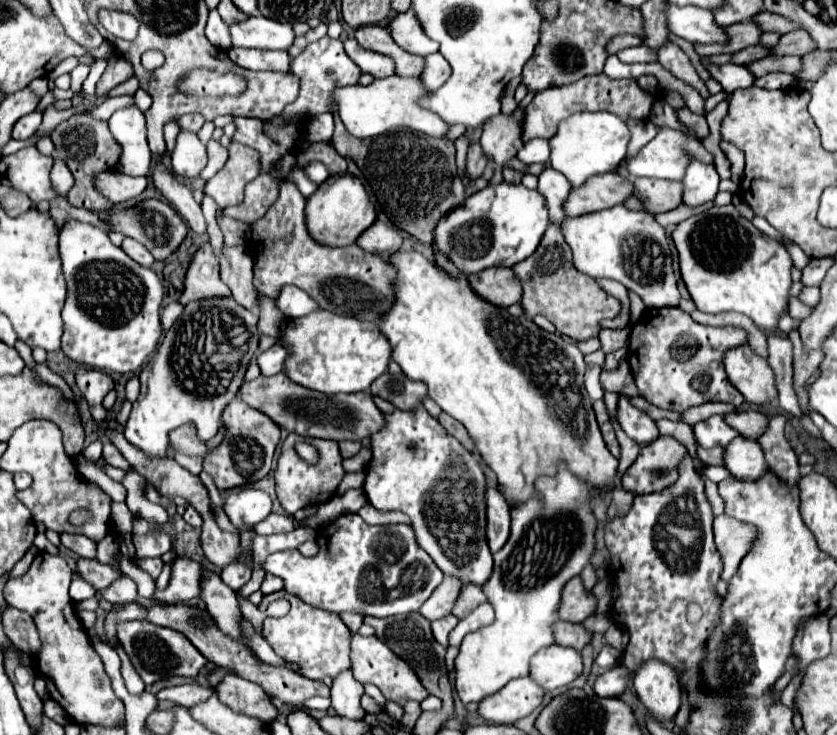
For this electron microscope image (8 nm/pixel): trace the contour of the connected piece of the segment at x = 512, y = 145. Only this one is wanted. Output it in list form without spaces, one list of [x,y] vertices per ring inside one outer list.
[[[517,106],[511,114],[499,112],[497,116],[489,118],[489,122],[485,122],[481,146],[489,160],[495,160],[497,164],[505,166],[505,162],[517,154],[517,150],[523,146],[521,140],[523,118],[525,110]]]

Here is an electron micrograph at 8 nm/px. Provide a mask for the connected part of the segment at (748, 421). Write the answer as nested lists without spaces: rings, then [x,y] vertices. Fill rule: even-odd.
[[[733,412],[725,416],[727,424],[733,426],[735,430],[741,432],[741,436],[745,438],[759,438],[765,430],[767,430],[767,418],[761,412]]]

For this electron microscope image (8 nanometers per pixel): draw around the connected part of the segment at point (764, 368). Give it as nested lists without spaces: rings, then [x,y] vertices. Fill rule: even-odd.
[[[749,346],[725,354],[725,370],[731,384],[745,396],[749,404],[765,406],[777,402],[773,370],[765,358],[753,354]]]

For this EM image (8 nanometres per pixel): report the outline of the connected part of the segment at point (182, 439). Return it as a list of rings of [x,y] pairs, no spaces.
[[[233,400],[225,406],[221,414],[221,422],[225,426],[225,436],[215,450],[207,450],[207,444],[199,440],[193,424],[179,426],[177,430],[173,430],[169,434],[169,442],[175,446],[179,454],[203,458],[203,470],[213,478],[217,490],[247,486],[265,478],[271,470],[273,454],[279,444],[279,432],[281,432],[279,426],[271,418],[265,418],[259,410],[245,406],[245,402],[241,400]]]

